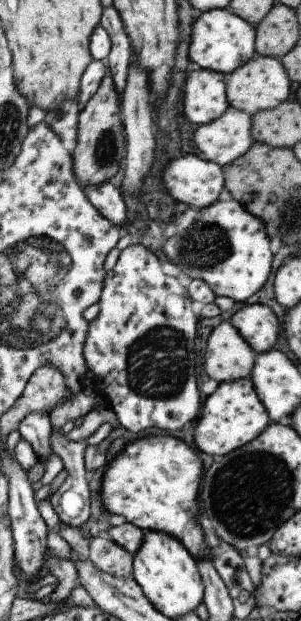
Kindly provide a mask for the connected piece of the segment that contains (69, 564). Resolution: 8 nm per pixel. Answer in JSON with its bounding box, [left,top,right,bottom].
[49,555,80,602]

